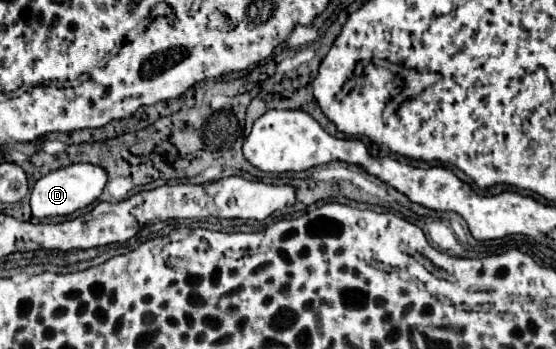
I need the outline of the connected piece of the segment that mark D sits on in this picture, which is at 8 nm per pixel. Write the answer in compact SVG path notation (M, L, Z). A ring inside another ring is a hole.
M71 164L67 168L59 168L55 172L45 174L41 180L35 182L31 192L31 212L35 218L49 218L49 216L69 216L75 210L91 206L99 194L103 192L107 182L107 174L103 168L93 164Z

